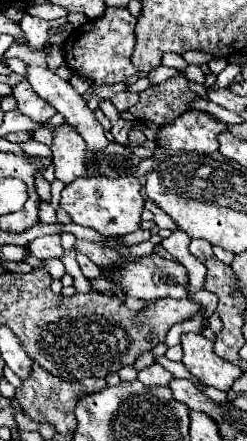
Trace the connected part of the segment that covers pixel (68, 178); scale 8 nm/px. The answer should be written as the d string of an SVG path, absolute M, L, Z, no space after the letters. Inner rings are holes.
M62 124L54 130L54 142L52 142L52 156L54 156L54 168L56 178L64 184L74 182L76 178L86 178L86 144L68 124Z

